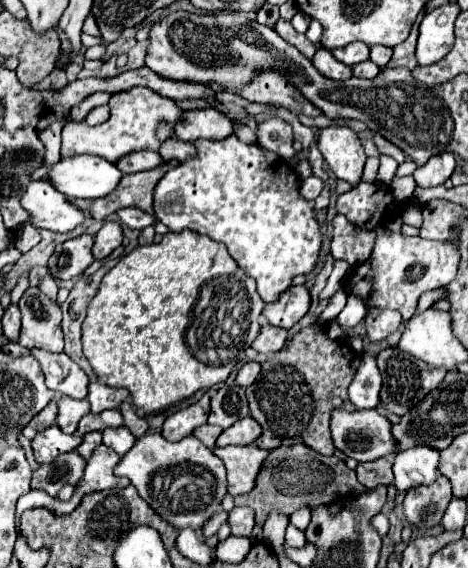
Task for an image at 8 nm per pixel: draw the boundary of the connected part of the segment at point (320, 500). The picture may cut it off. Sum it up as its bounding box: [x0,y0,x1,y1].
[234,443,366,525]

